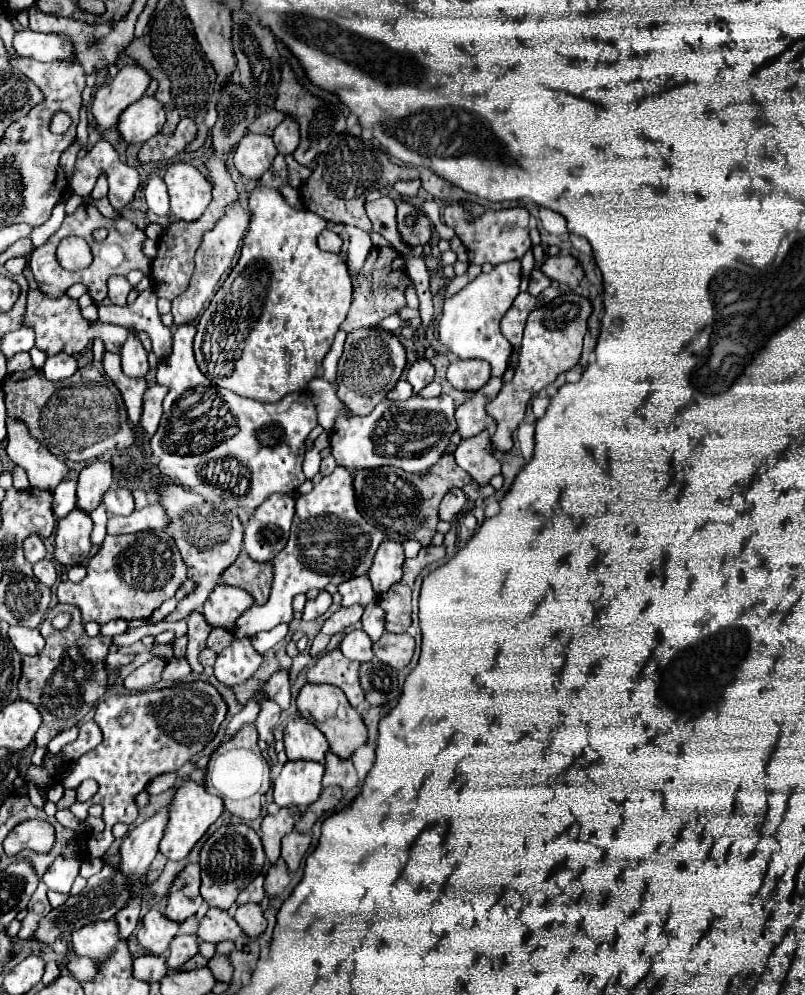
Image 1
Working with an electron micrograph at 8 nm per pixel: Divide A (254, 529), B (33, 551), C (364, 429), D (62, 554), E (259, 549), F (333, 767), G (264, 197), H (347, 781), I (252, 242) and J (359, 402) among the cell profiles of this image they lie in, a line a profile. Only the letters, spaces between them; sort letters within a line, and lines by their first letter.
A E
B
C
D
F H
G I
J

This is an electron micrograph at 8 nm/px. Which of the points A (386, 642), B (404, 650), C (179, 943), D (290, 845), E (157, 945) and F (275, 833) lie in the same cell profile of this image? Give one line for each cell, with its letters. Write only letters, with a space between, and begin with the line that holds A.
A B
C
D
E
F

